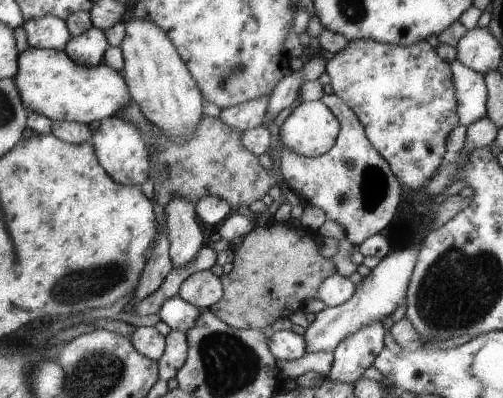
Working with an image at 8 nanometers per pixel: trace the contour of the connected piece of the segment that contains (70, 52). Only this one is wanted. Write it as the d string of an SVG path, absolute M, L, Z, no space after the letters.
M91 25L78 36L70 36L62 50L77 65L90 68L103 61L103 53L107 48L105 33Z

